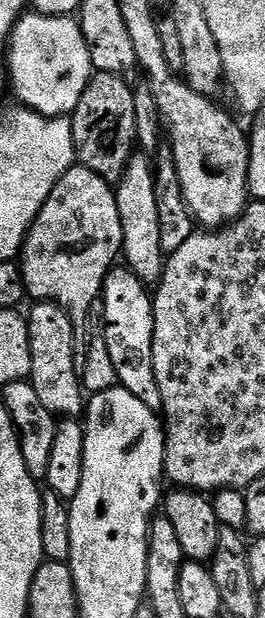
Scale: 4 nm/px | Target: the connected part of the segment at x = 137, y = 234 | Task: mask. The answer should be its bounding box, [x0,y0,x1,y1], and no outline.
[114,155,165,287]

